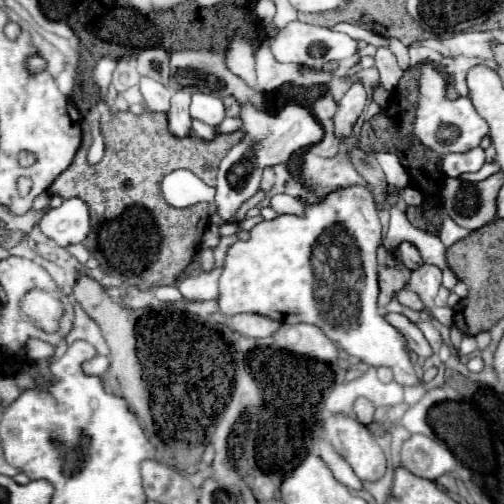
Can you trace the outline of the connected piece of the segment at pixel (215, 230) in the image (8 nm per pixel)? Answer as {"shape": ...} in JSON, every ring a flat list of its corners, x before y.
{"shape":[[211,222,211,224,207,226,207,230,203,232,203,238,201,238,201,246,203,246,203,250,205,250,205,248,217,248,219,238,221,238,221,234,219,234,219,226]]}

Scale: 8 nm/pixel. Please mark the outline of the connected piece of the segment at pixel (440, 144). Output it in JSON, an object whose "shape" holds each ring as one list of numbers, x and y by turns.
{"shape":[[419,64,419,94,415,100,415,122,413,136,425,146,439,154,467,152,477,148,485,136,489,136,487,122,475,112,471,100,451,100,447,94,449,78,435,64]]}

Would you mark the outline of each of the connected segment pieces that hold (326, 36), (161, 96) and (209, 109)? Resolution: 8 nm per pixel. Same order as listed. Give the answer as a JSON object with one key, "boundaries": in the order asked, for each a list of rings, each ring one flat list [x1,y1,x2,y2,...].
{"boundaries":[[[295,20,295,22,289,22,283,30,279,30,279,34,273,40,271,50,273,50,273,58,281,64,303,64,303,66,321,70,331,60,341,60,341,58,353,56,357,52,357,42,353,38,349,38,347,34]],[[141,78,139,80,139,90,141,90,145,106,149,110,153,110,153,112,167,112,169,110,171,90,165,88,163,84,159,84,151,78]],[[197,92,191,98,191,116,209,126,219,126,221,120,225,118,225,106,221,98]]]}

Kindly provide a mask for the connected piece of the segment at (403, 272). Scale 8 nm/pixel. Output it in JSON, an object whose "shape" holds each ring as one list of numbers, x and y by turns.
{"shape":[[391,266,391,268,381,268,379,270,379,298,377,304,383,308,391,298,395,290,401,290,407,286,411,276,411,270,405,266]]}

